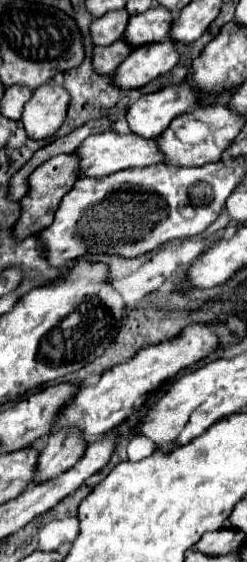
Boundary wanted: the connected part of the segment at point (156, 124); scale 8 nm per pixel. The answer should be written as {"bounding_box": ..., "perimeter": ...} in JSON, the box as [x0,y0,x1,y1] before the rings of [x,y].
{"bounding_box":[126,81,196,139],"perimeter":[[[184,81],[172,87],[164,87],[156,93],[142,95],[126,113],[126,121],[132,133],[144,139],[156,139],[172,119],[188,113],[196,105],[196,93]]]}

